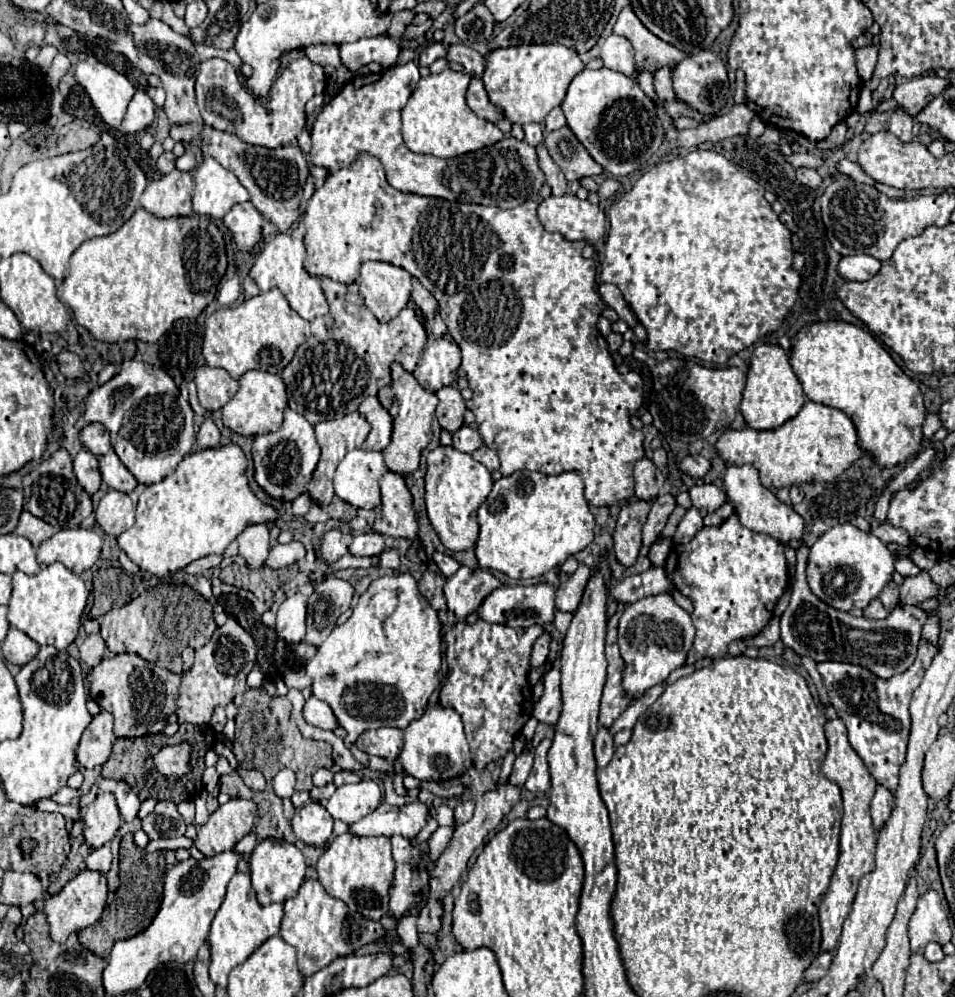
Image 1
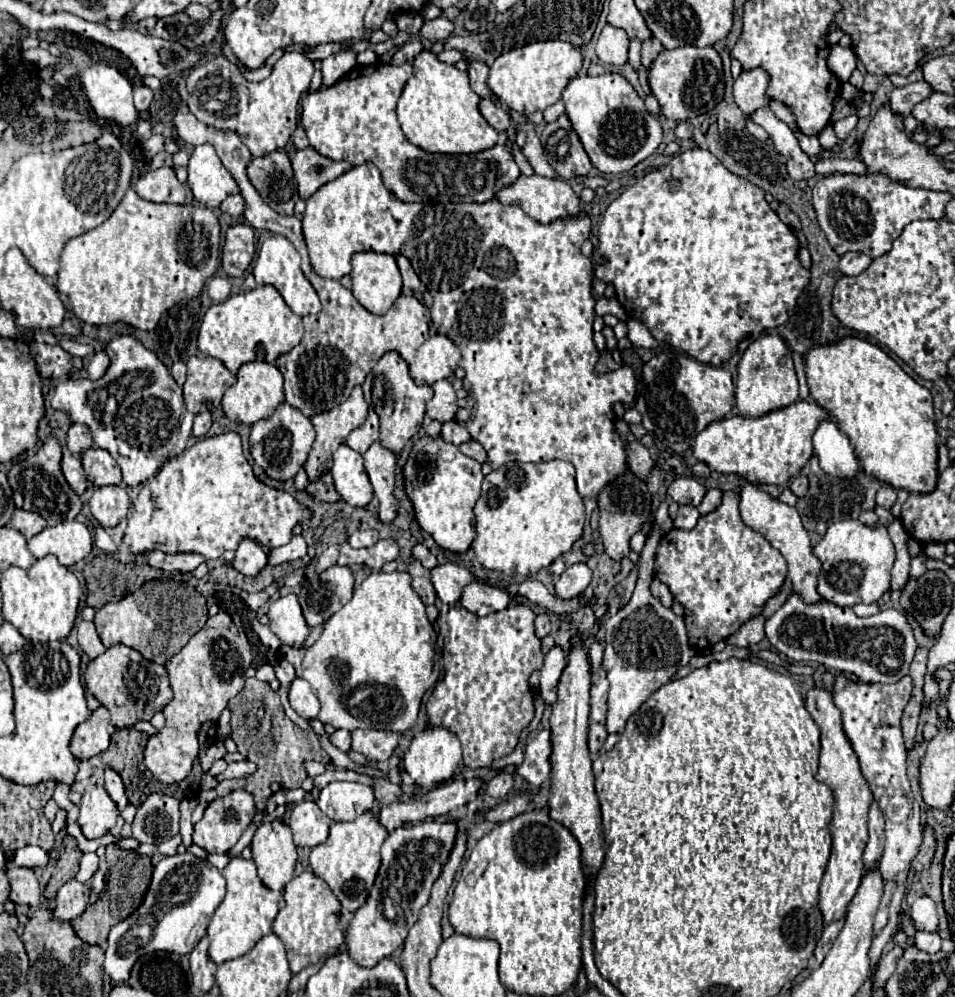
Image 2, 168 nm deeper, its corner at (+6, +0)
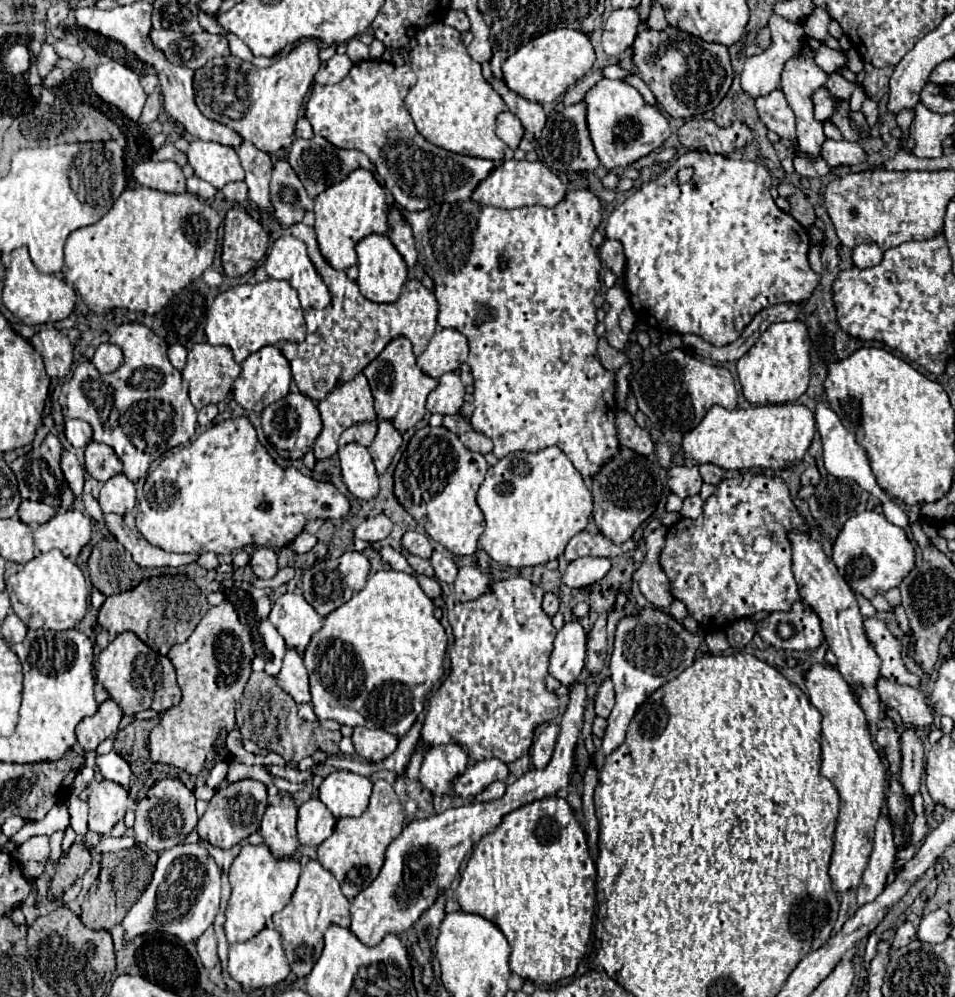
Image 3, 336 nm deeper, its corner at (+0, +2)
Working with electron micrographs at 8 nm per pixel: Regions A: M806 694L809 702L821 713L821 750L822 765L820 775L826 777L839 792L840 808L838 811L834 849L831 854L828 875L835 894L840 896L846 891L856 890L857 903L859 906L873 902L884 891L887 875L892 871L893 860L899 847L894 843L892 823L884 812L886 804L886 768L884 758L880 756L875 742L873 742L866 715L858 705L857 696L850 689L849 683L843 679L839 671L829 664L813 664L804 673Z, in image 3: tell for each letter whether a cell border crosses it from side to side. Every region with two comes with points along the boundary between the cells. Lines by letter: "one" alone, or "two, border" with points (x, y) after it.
A: two, border (884, 812), (875, 822), (871, 852), (862, 870), (860, 883), (856, 890)

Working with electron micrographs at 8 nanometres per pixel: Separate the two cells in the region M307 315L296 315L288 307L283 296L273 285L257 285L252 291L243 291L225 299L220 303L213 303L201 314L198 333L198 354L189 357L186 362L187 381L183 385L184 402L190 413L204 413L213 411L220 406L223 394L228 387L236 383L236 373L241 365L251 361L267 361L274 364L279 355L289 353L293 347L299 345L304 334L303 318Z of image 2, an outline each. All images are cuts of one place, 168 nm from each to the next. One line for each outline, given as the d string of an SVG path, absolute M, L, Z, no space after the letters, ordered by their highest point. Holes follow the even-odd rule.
M257 285L252 291L231 295L203 311L198 333L198 352L220 359L233 374L237 373L241 365L251 361L274 364L279 355L289 353L299 345L304 334L302 320L306 316L293 313L273 285Z
M198 353L189 357L186 366L187 381L182 390L185 406L190 413L213 411L220 406L228 387L236 383L236 374L215 357Z

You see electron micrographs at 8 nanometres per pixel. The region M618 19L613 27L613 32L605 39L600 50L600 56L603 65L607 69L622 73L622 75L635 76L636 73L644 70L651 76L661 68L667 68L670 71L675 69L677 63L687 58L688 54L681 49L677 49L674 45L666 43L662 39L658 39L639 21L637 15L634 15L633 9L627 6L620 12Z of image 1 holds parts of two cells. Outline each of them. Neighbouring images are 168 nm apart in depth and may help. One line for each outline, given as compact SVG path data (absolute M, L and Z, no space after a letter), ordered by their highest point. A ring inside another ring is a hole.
M630 6L625 7L620 13L612 33L625 37L631 42L637 73L644 70L654 76L661 68L672 71L677 63L687 58L688 54L685 51L658 39L657 35L651 33L639 21L637 15L634 15Z
M611 33L605 39L600 50L603 65L607 69L622 73L622 75L635 76L634 50L631 42L625 37Z

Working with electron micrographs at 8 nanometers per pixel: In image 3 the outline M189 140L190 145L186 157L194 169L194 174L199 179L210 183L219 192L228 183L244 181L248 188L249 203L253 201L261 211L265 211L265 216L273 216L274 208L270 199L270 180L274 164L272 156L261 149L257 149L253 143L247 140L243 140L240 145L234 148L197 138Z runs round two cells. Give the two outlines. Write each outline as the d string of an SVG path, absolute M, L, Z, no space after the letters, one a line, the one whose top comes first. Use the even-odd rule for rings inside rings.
M197 138L189 140L186 157L199 179L210 183L219 192L228 183L244 181L245 173L234 148Z
M243 140L240 145L234 147L235 153L239 156L239 162L244 170L244 182L248 188L248 201L255 203L261 211L265 211L265 216L273 216L274 208L270 199L270 180L273 172L274 158L265 151L257 149L250 141Z

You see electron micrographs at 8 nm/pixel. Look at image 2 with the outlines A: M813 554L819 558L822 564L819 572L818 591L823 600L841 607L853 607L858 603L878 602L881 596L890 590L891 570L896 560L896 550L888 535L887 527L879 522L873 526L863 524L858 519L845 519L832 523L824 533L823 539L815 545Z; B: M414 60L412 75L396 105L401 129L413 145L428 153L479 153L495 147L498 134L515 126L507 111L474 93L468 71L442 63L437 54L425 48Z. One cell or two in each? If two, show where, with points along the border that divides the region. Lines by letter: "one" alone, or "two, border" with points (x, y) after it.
A: one
B: two, border (482, 99), (479, 102), (479, 112), (484, 120), (498, 133)

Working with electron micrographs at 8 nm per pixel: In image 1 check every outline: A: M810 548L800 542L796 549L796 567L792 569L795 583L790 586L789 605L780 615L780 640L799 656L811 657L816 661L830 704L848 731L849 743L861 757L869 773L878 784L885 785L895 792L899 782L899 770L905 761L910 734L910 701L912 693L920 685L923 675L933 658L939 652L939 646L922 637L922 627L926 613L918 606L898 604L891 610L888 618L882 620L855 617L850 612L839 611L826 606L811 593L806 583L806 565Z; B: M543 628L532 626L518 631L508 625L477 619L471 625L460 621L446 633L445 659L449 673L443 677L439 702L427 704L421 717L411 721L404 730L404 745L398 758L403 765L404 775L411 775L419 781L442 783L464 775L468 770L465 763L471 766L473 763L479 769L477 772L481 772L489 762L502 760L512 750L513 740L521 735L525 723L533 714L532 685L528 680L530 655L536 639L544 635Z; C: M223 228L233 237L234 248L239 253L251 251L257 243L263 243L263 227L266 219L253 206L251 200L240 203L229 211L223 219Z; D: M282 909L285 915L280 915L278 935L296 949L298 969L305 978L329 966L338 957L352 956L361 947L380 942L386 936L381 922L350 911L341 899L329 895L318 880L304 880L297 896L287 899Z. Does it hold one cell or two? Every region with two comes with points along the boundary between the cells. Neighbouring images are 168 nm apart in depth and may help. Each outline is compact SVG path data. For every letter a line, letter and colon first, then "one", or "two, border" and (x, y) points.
A: two, border (922, 637), (910, 665), (887, 678), (882, 678), (865, 666), (853, 662), (816, 662)
B: two, border (438, 703), (444, 706), (449, 705), (460, 717), (469, 747), (470, 762)
C: one
D: one

